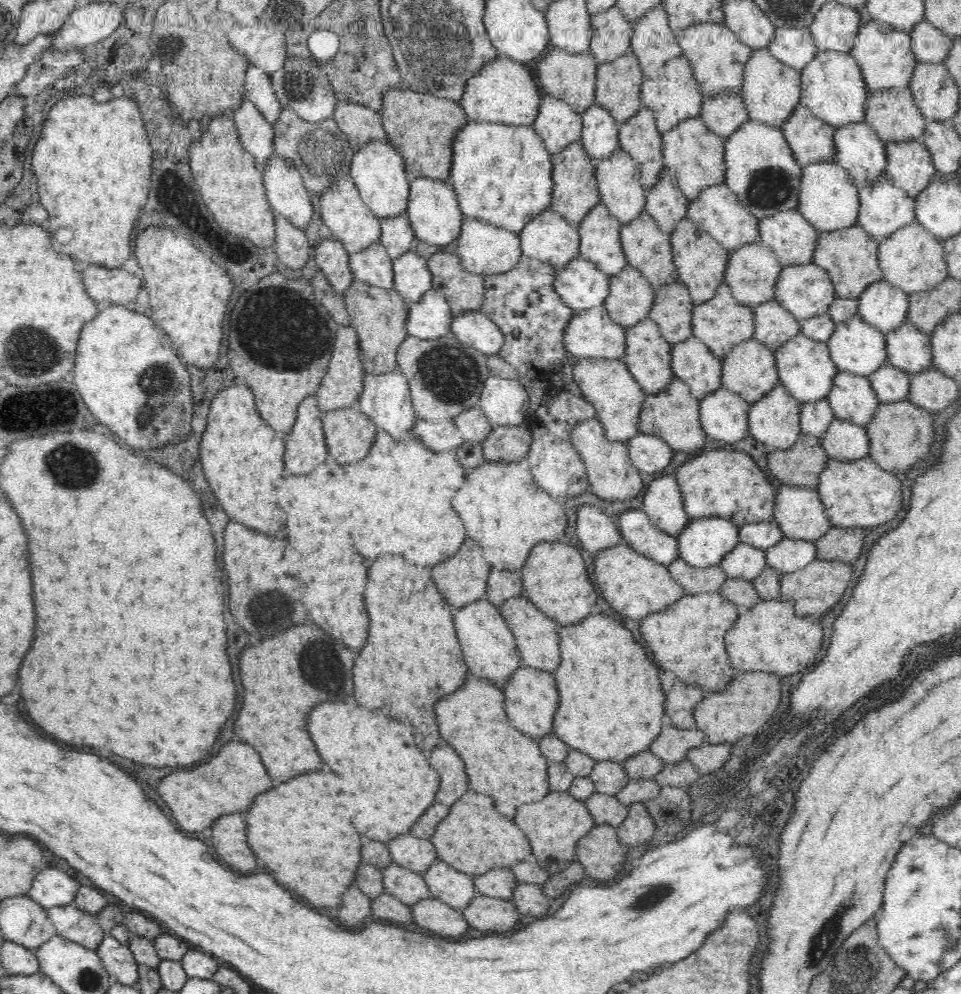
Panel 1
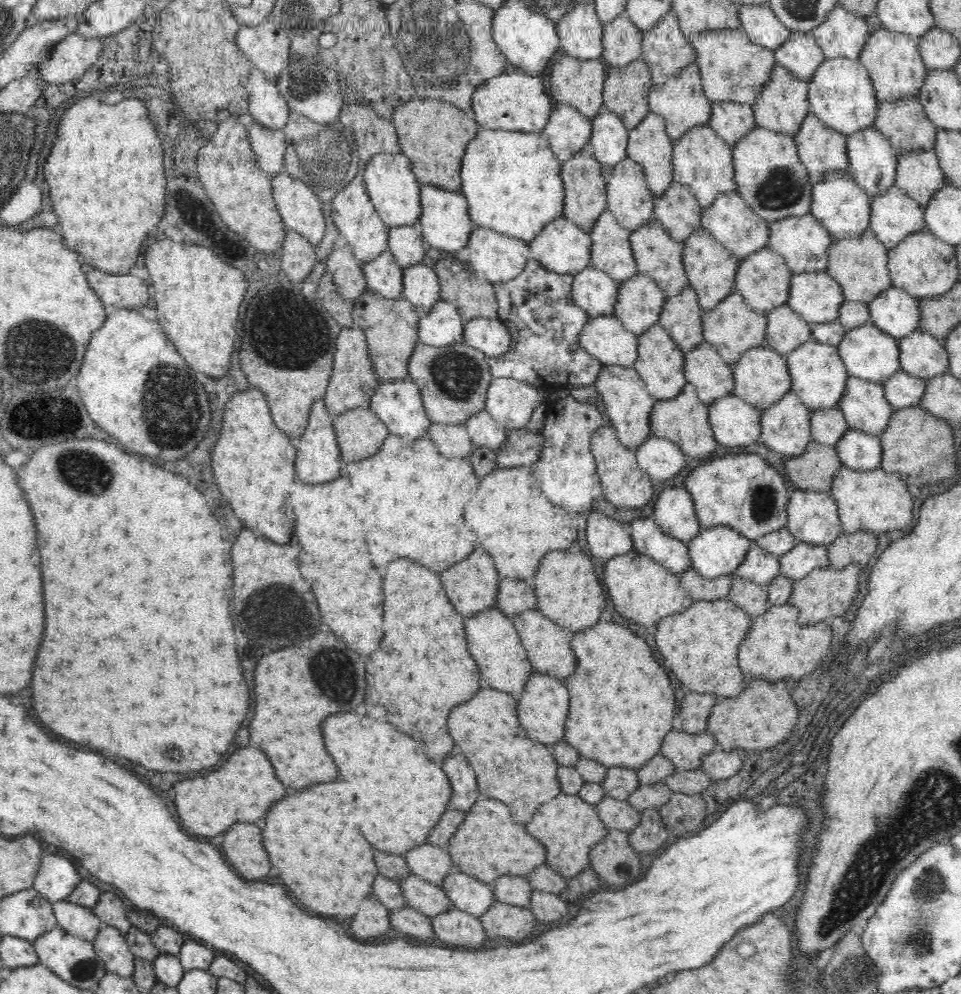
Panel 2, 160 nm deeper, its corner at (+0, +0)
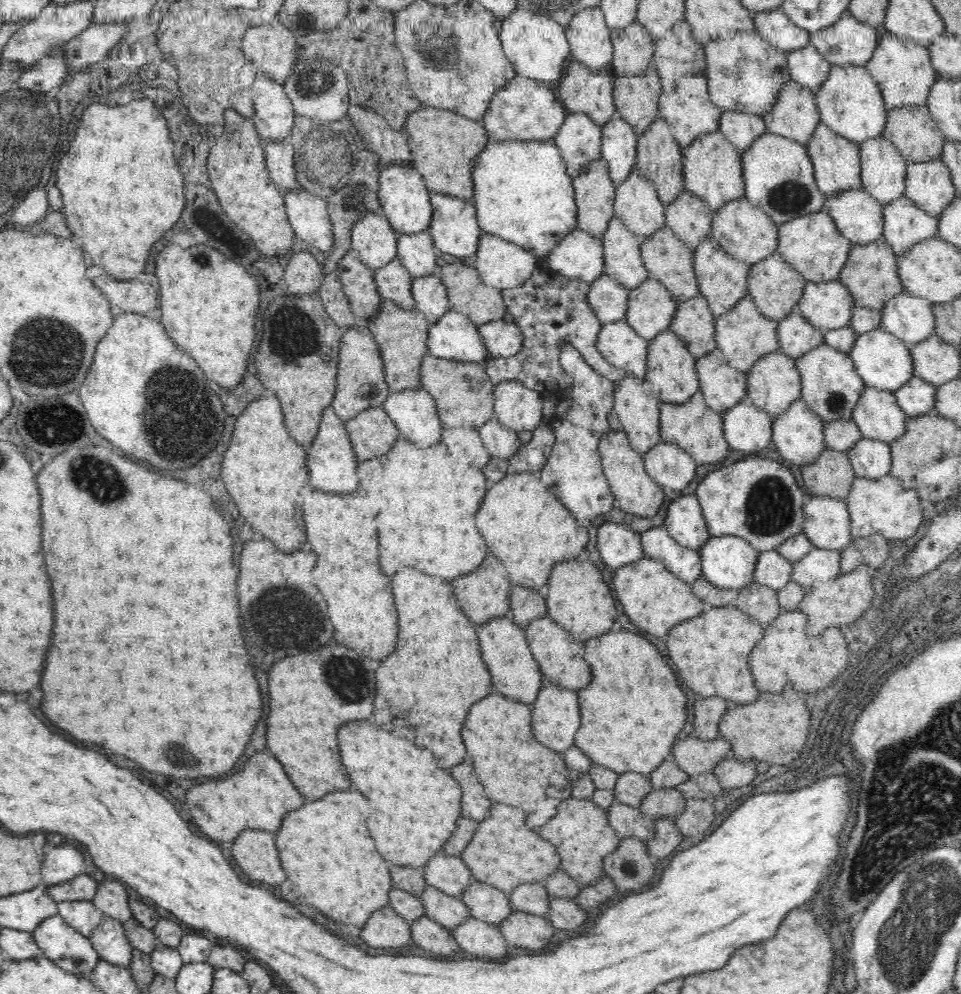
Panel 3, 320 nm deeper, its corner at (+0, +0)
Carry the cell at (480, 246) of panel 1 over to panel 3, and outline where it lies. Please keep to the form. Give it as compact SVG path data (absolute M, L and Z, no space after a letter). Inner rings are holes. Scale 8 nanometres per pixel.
M486 232L478 237L477 247L474 269L485 285L500 290L530 278L539 259L522 246Z

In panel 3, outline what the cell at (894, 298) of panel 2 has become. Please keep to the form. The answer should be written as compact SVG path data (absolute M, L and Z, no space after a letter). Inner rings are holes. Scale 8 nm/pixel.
M906 290L889 298L878 310L881 314L880 328L893 334L908 346L920 342L934 334L932 303L929 300L912 296Z

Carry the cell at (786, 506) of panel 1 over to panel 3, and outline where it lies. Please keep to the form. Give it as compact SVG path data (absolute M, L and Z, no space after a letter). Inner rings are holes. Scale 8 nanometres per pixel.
M807 496L801 506L802 522L801 532L811 542L812 546L821 549L841 551L851 539L850 513L846 508L845 501L836 497Z

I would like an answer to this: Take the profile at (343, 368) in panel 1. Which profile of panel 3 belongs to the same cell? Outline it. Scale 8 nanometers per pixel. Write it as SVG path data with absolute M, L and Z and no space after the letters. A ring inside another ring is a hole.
M366 326L345 328L339 344L336 384L331 402L336 416L347 421L361 410L380 407L389 391L390 388L384 380L383 362L372 333Z

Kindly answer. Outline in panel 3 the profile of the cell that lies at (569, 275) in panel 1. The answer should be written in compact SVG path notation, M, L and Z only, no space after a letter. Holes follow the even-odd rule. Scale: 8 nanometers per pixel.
M602 273L589 284L585 300L601 323L616 322L625 318L628 291L622 283Z

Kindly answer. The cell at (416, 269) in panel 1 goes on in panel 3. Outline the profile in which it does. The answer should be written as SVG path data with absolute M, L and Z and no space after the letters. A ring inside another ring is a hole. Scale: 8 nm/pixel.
M437 273L411 277L411 293L415 308L421 311L428 323L436 322L450 307L447 288Z

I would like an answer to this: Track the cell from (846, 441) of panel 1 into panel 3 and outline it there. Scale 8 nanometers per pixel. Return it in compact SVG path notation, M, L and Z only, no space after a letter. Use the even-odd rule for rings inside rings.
M862 437L846 454L850 456L855 477L882 478L890 472L892 458L888 443Z

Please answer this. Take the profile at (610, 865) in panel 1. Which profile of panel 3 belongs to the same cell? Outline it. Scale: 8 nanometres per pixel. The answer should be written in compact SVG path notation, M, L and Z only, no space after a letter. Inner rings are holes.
M625 836L602 857L601 867L620 892L629 893L648 885L655 874L655 863L644 842Z

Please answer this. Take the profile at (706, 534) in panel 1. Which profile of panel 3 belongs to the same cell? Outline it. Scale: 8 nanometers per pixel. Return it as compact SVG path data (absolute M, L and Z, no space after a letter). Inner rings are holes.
M710 535L697 552L701 574L716 587L742 590L751 585L757 550L736 535Z

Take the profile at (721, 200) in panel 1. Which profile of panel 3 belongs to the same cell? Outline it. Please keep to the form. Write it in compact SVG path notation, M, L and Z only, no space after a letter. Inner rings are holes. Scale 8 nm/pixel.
M745 196L722 203L713 212L709 232L709 237L728 255L749 265L777 252L777 224Z

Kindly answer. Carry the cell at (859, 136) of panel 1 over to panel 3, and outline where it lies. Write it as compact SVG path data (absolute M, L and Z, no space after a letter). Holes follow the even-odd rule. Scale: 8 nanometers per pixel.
M878 135L857 143L862 188L882 206L904 195L908 162L893 142Z

